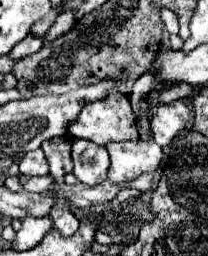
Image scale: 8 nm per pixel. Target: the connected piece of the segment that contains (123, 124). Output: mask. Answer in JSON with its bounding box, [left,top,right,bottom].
[69,92,135,146]

